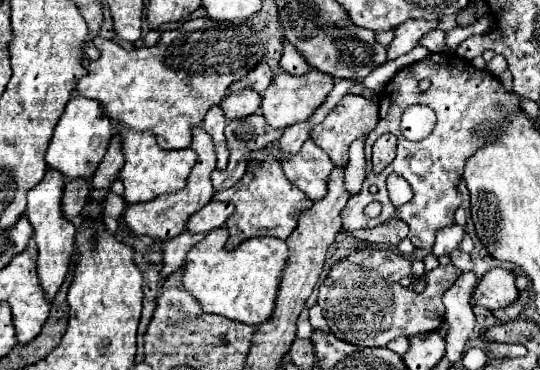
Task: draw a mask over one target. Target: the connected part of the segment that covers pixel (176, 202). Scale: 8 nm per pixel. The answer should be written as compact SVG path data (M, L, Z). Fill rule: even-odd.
M194 126L192 128L192 144L190 148L200 156L198 162L194 164L188 180L186 180L186 186L176 192L176 194L164 194L164 196L158 196L154 198L152 202L140 202L140 204L130 204L124 212L124 218L120 220L128 230L140 234L140 236L150 236L158 242L162 240L168 240L172 236L178 236L180 232L184 232L186 228L186 220L188 216L192 216L196 210L200 210L202 206L206 206L214 194L214 188L212 188L212 178L210 174L216 170L216 152L214 152L214 142L212 138L208 136L208 132L202 128L202 126Z

